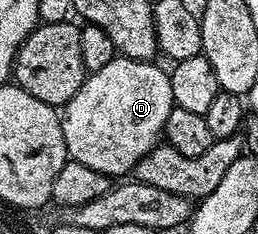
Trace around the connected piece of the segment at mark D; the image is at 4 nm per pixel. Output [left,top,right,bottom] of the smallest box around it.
[61,56,174,179]

